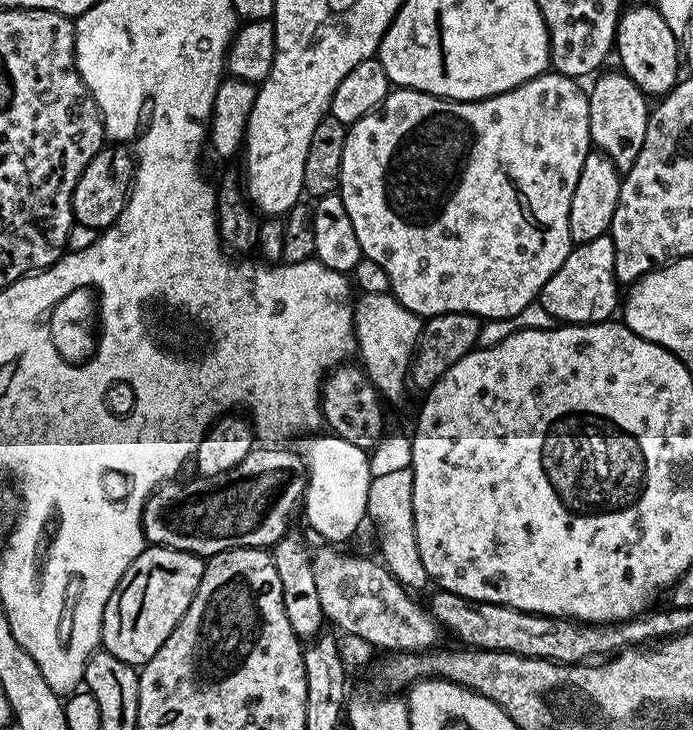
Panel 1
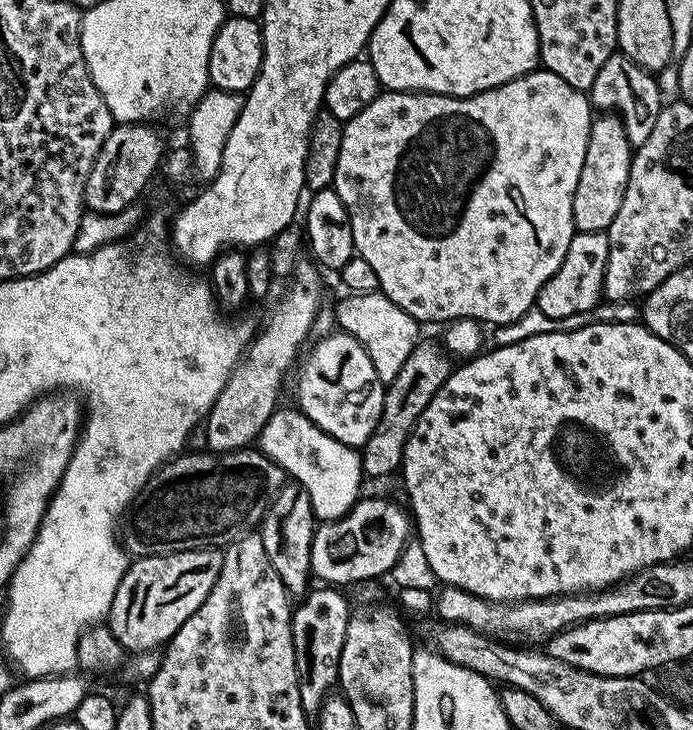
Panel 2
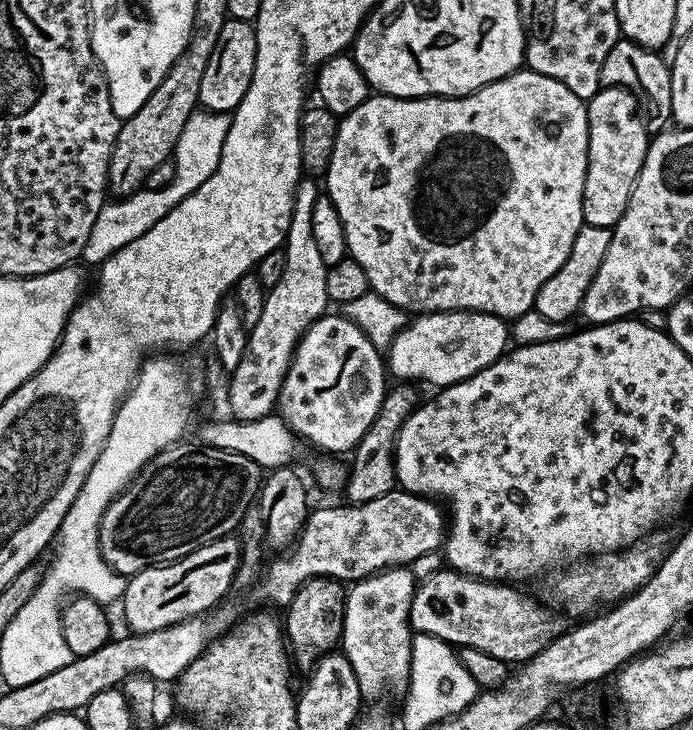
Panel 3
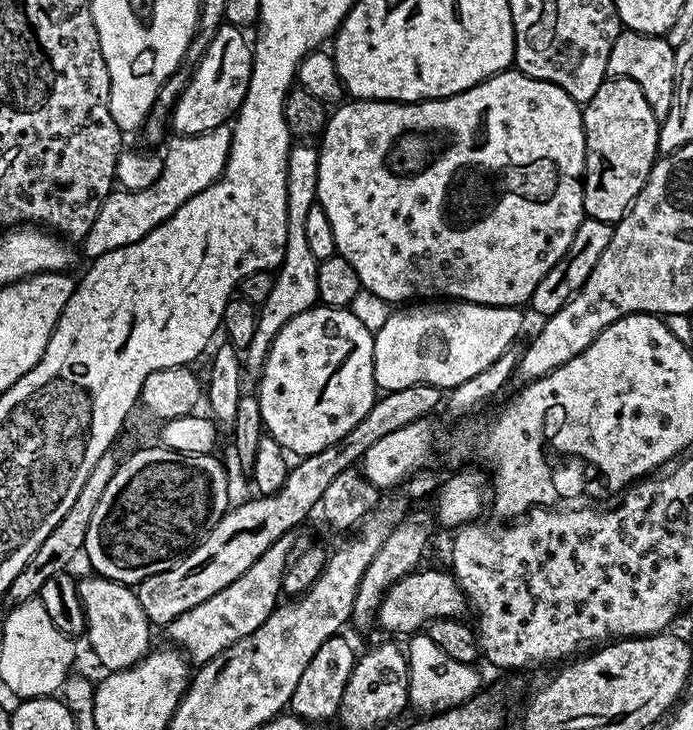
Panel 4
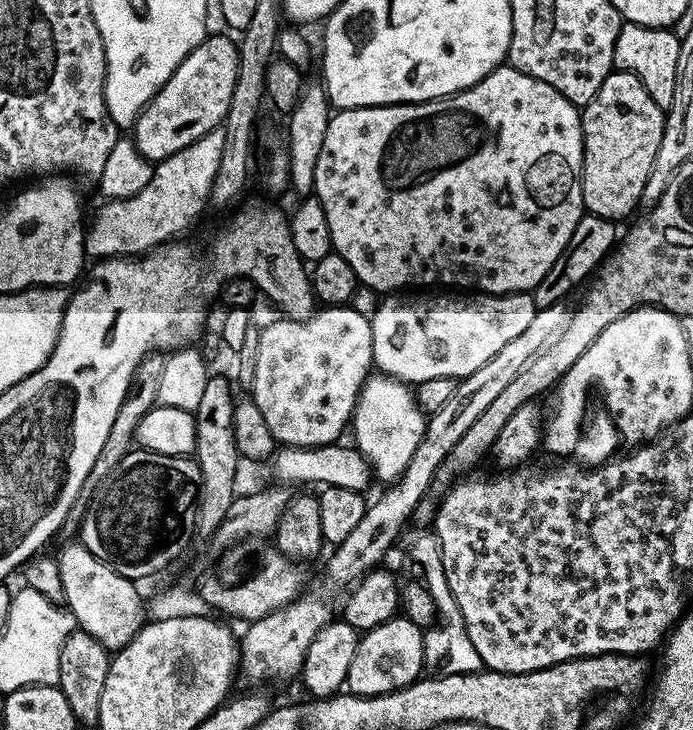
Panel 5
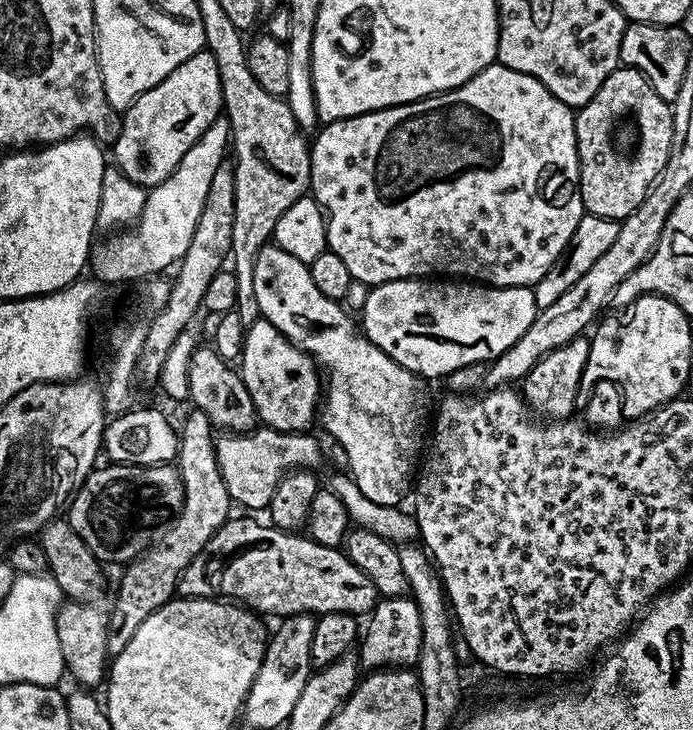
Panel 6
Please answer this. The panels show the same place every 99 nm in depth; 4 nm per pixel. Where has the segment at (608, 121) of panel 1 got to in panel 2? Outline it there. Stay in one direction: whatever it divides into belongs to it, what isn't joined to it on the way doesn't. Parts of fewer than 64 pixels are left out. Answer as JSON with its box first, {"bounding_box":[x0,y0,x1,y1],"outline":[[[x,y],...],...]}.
{"bounding_box":[590,50,662,149],"outline":[[[617,50],[610,58],[606,58],[606,66],[598,70],[598,78],[594,78],[594,86],[590,89],[590,103],[593,109],[604,114],[619,116],[622,126],[626,126],[626,138],[633,149],[641,148],[650,138],[654,130],[654,122],[658,122],[658,114],[662,107],[660,88],[656,85],[657,77],[647,72],[638,62]]]}

